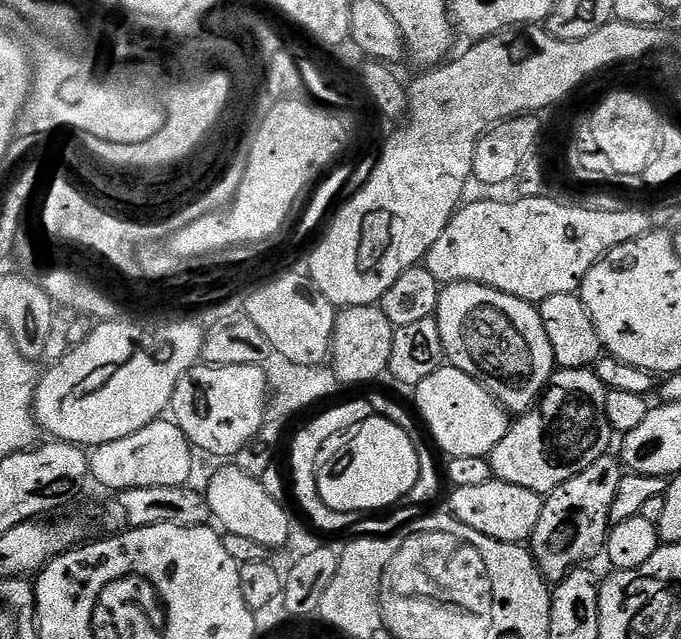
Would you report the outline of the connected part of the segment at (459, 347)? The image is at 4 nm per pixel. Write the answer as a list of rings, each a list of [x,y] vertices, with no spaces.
[[[467,280],[441,287],[434,318],[438,322],[438,334],[442,334],[444,354],[451,367],[470,374],[470,378],[477,380],[509,414],[531,412],[536,407],[552,378],[556,359],[554,350],[550,350],[550,338],[546,338],[546,326],[542,326],[540,309],[533,301]]]

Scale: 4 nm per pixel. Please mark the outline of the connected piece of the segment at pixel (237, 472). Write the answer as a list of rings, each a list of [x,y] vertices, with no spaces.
[[[229,466],[218,469],[209,478],[206,495],[212,520],[227,535],[250,538],[250,542],[258,542],[266,549],[275,550],[287,542],[288,535],[292,532],[292,524],[288,521],[287,510],[262,485],[264,484],[259,479],[244,473],[240,468]]]

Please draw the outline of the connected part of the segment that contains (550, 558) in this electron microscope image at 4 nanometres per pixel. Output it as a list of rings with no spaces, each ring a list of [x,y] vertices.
[[[615,455],[598,458],[594,466],[586,466],[582,474],[562,482],[553,492],[547,493],[538,526],[530,541],[530,551],[538,570],[549,585],[565,580],[575,568],[581,567],[595,552],[603,553],[608,543],[608,529],[612,524],[610,510],[618,482],[622,482],[625,469]]]

